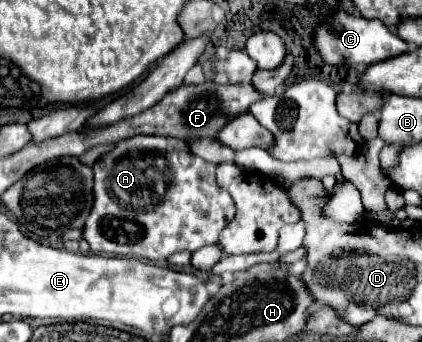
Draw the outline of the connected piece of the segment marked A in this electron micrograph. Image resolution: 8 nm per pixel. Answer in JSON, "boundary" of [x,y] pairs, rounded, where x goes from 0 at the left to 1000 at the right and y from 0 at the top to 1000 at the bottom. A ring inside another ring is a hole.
{"boundary":[[[318,395],[289,406],[265,442],[223,477],[223,599],[199,652],[194,699],[232,746],[308,746],[346,763],[389,763],[417,734],[464,734],[483,716],[512,716],[521,681],[559,629],[559,599],[540,558],[512,541],[512,482],[450,447],[436,412],[374,395]]]}

